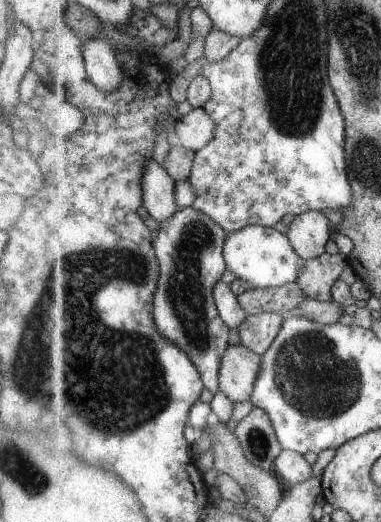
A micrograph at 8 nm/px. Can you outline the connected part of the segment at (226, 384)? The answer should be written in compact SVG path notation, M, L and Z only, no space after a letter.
M239 340L238 346L230 346L222 360L220 387L234 402L250 402L255 383L261 372L262 358L249 350Z

